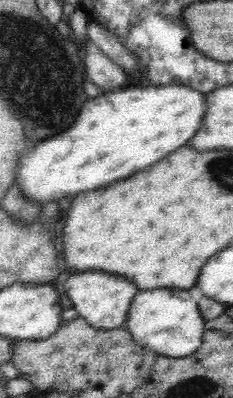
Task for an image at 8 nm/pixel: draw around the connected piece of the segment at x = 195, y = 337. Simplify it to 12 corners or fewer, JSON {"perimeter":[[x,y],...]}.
{"perimeter":[[141,290],[124,326],[134,342],[184,358],[203,342],[189,290]]}

